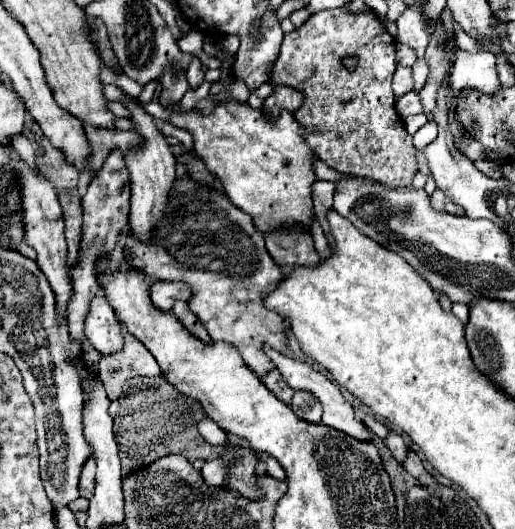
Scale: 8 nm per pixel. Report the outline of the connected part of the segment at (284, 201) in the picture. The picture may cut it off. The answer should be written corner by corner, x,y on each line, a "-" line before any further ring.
214,97
214,111
204,113
198,109
192,111
182,111
180,103
170,103
168,107
168,123
174,127
186,129
194,137
194,153
196,157
210,169
210,173
220,179
228,199
244,213
248,213
254,221
254,225
260,231
270,231
276,227
286,227
286,225
310,225
310,217
314,215
312,207
312,197
310,197
310,187
316,181
310,159
312,151
304,143
304,129
298,127
294,115
290,111
282,111
276,119
268,115
264,109
252,109
248,103
238,103
238,101
218,101

